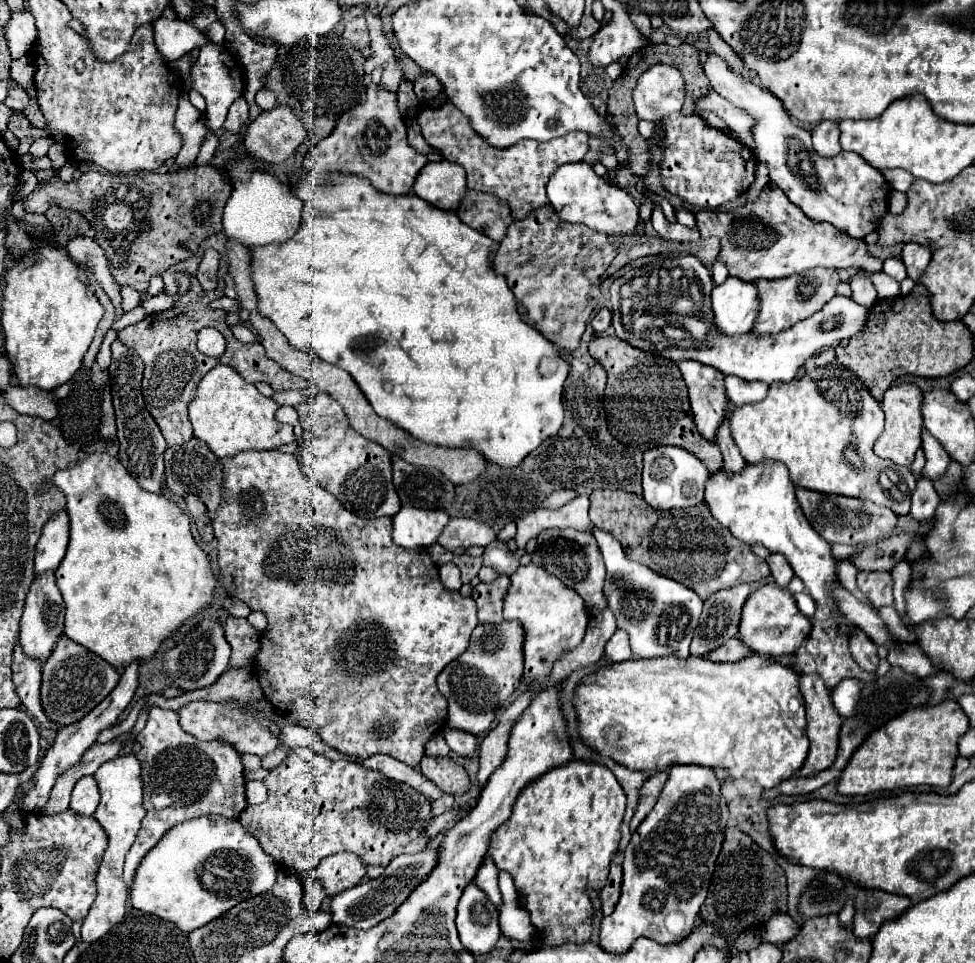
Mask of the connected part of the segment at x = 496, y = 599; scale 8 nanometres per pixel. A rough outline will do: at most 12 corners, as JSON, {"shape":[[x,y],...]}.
{"shape":[[509,576],[477,584],[473,598],[479,622],[503,622],[503,598]]}

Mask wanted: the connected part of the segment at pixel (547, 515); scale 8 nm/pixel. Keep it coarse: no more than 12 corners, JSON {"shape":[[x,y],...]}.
{"shape":[[577,496],[559,510],[539,508],[531,528],[573,528],[591,534],[589,498]]}

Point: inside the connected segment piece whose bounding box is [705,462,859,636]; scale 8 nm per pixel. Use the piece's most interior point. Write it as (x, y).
(759, 506)

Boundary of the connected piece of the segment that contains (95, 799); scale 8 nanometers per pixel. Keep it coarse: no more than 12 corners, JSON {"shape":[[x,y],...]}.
{"shape":[[93,776],[77,780],[71,810],[91,816],[99,804]]}

